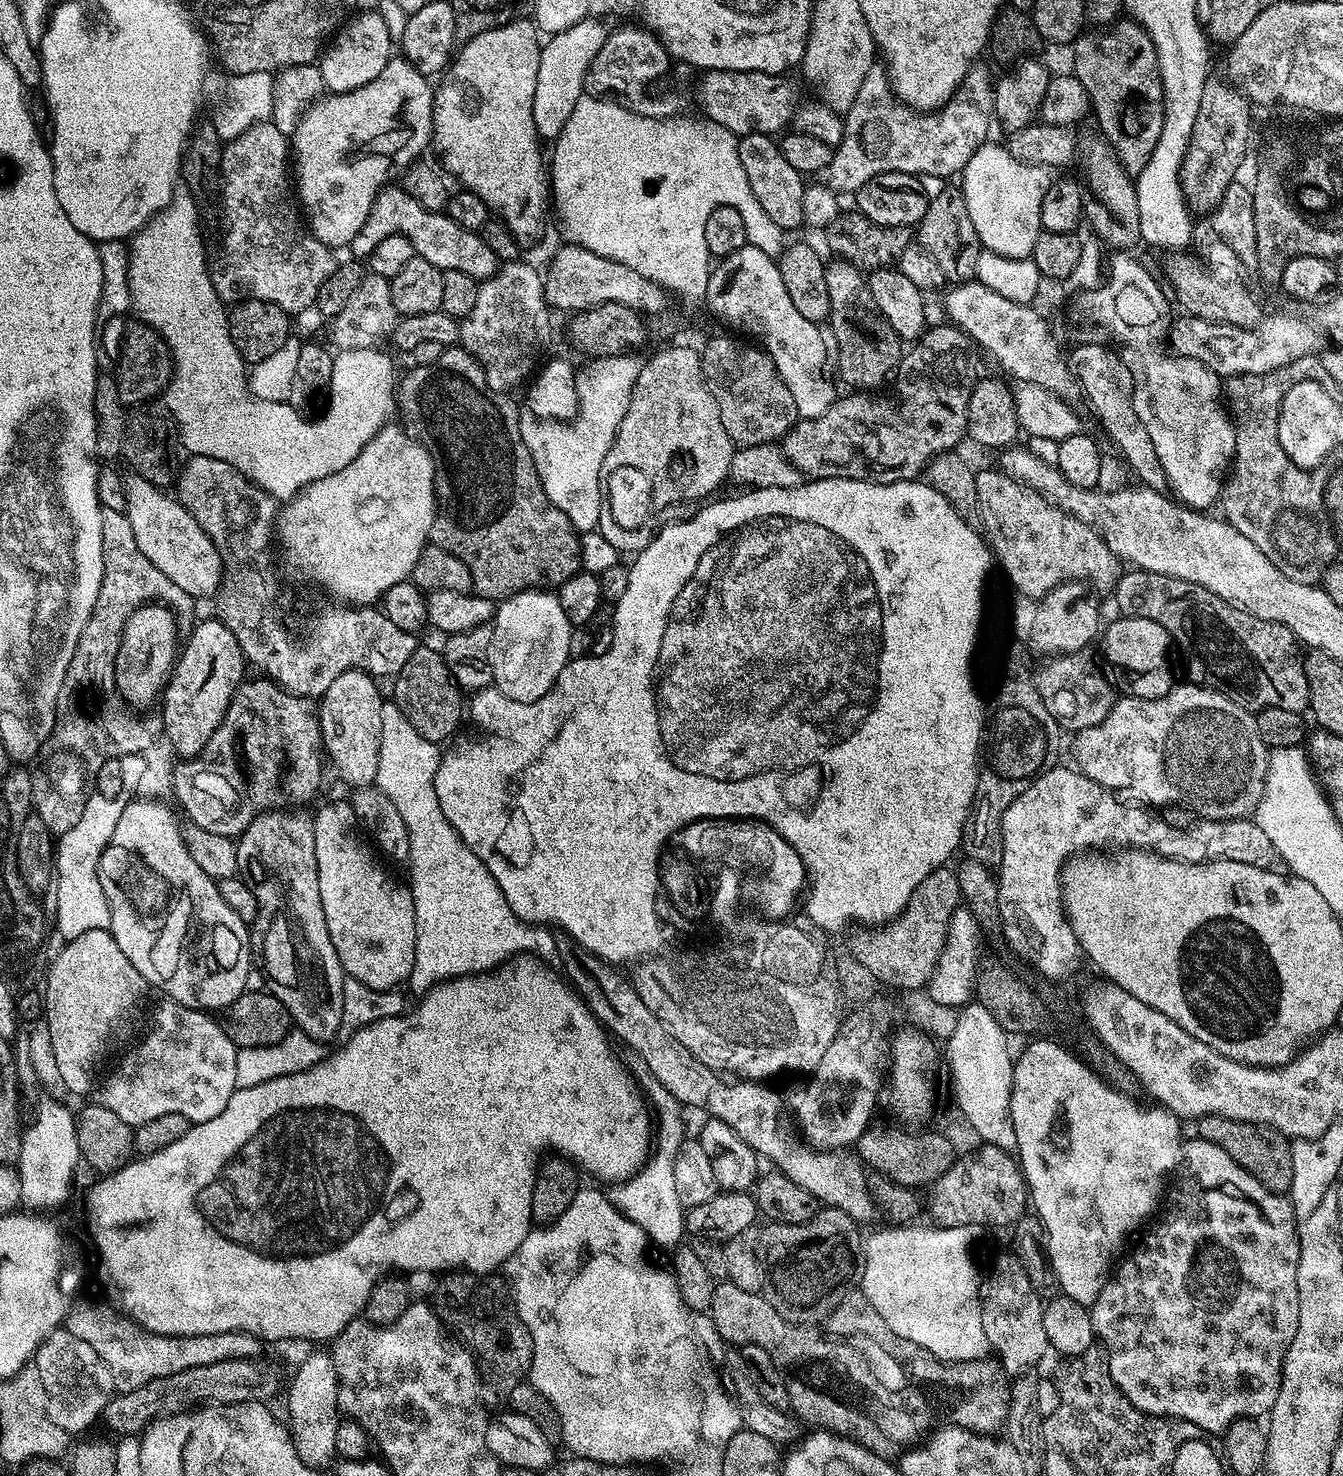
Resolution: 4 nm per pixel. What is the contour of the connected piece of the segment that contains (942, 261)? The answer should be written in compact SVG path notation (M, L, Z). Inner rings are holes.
M960 186L944 188L937 196L933 195L926 206L926 214L920 219L920 223L914 232L919 247L924 249L938 266L942 266L942 274L945 281L953 285L971 281L976 275L978 258L982 247L978 234L966 210L966 198Z

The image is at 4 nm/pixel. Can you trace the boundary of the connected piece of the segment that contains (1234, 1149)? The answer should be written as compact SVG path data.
M1220 1115L1203 1116L1198 1121L1197 1137L1211 1142L1224 1151L1254 1179L1272 1193L1285 1195L1293 1181L1291 1141L1260 1124L1242 1123L1241 1120L1222 1118Z

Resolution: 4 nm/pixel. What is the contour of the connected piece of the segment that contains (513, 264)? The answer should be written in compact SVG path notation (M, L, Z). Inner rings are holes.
M523 259L501 263L496 272L487 280L479 281L478 298L474 301L474 310L459 321L459 347L465 350L480 364L482 378L489 382L495 392L511 393L537 369L543 361L542 356L548 350L552 340L552 316L547 302L544 301L544 282L541 269L532 264L524 264Z

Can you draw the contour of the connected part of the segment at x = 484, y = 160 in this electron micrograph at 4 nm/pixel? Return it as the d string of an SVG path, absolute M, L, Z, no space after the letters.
M513 18L509 24L498 26L494 30L486 30L478 34L472 40L465 40L459 45L454 59L449 63L446 71L439 77L432 93L432 138L430 141L431 151L436 151L435 159L439 161L445 172L452 177L453 181L461 189L478 194L482 202L486 202L489 213L495 214L503 220L504 225L514 234L521 245L528 246L531 240L536 240L544 232L544 219L550 216L550 176L546 171L546 156L540 153L541 137L536 134L534 124L534 86L538 83L538 66L540 65L541 37L536 37L537 25L531 19L520 20Z

